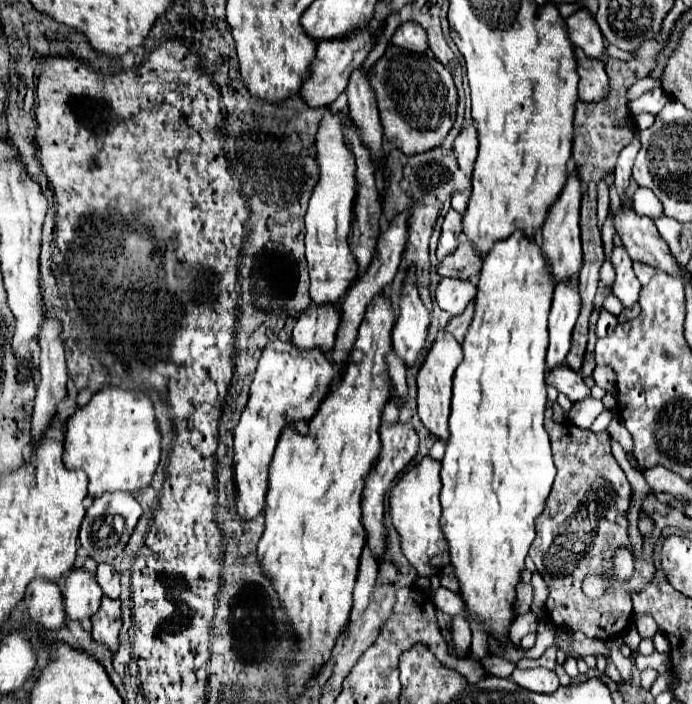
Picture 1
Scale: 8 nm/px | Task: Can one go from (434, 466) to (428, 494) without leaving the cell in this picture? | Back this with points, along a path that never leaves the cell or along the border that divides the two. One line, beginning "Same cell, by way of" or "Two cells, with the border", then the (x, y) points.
Same cell, by way of (428, 480)

